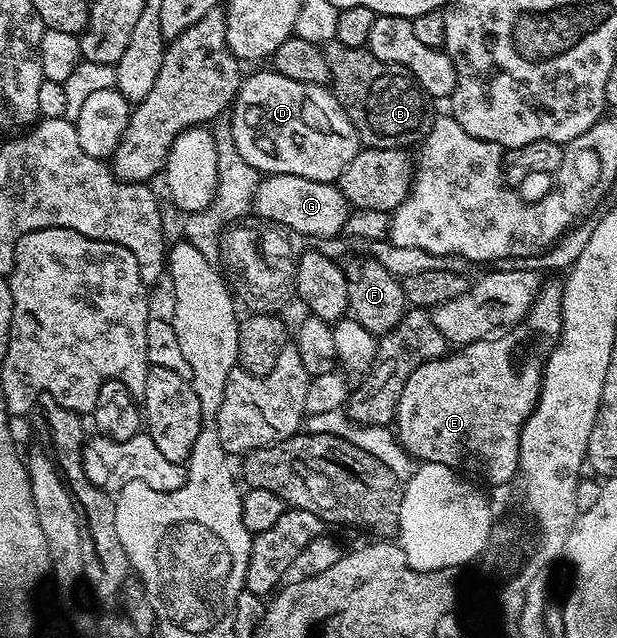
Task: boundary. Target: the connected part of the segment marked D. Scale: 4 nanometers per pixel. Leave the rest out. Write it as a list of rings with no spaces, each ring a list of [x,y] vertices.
[[[272,70],[257,72],[250,80],[248,77],[242,83],[232,112],[233,144],[241,157],[261,174],[295,174],[299,178],[311,178],[315,182],[337,182],[351,158],[355,158],[355,154],[363,147],[348,114],[326,85],[295,82],[295,78],[287,78]]]

